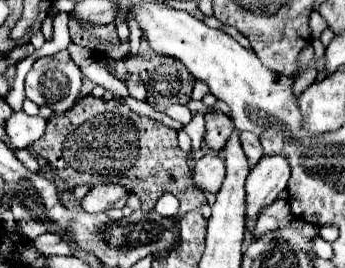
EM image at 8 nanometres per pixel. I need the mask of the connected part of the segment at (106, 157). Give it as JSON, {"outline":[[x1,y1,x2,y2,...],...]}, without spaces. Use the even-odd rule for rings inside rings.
{"outline":[[91,95,79,99,71,111,53,115,47,121,45,135,33,143,31,151,45,157,69,187,77,187,79,181,91,185,95,185,95,181,121,183,141,197,143,211,153,209,163,193,173,193,179,199,181,213,197,209,207,201,193,185,187,153,177,145,177,131,165,127,161,121,133,113,119,101,97,99]]}

